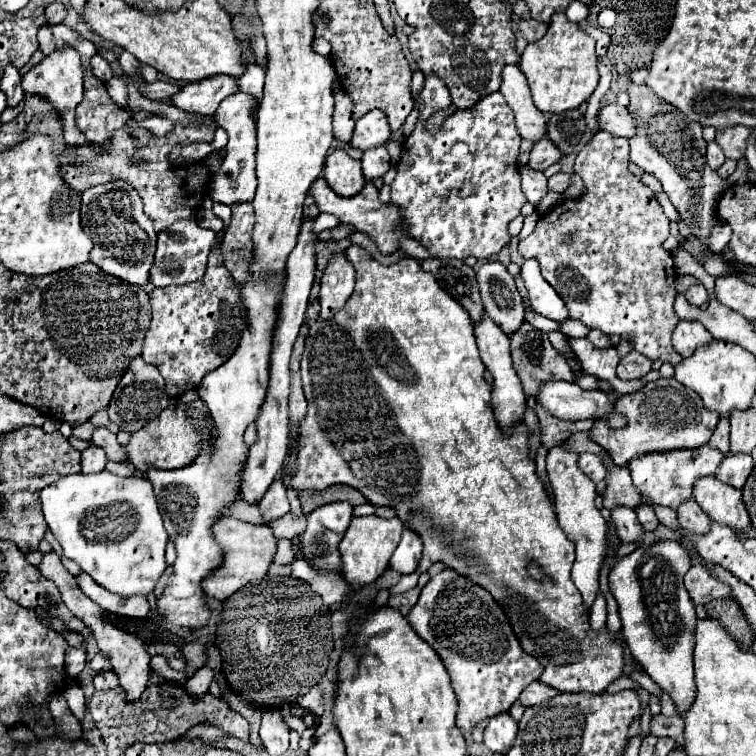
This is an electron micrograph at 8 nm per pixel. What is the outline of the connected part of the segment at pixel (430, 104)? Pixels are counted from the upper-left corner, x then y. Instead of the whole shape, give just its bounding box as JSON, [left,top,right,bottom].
[392,75,526,259]

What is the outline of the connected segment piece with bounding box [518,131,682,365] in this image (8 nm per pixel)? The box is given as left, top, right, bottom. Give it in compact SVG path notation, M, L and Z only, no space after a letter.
M598 131L578 153L574 165L574 171L586 183L588 193L578 199L564 199L560 205L542 215L534 233L520 241L518 249L524 259L538 259L544 279L564 299L570 319L578 319L590 329L600 329L610 337L616 335L632 341L634 349L652 361L660 359L678 365L682 357L674 351L671 343L672 333L679 322L673 309L676 267L672 253L662 247L670 235L670 221L654 193L628 171L628 155L630 147L626 139Z

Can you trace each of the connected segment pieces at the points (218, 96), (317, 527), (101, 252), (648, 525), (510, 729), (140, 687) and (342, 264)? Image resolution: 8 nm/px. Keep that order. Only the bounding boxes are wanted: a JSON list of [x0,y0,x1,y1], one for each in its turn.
[[170,77,238,115],[302,503,352,573],[80,181,156,287],[636,503,660,531],[484,713,518,755],[92,623,150,701],[320,253,354,319]]

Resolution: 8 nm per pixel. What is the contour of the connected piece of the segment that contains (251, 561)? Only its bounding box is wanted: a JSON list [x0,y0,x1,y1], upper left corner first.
[202,517,278,601]

